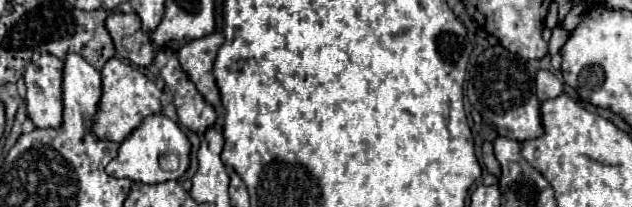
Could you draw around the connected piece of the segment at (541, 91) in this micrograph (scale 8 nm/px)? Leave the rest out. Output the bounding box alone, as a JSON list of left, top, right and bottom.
[536,71,562,101]

